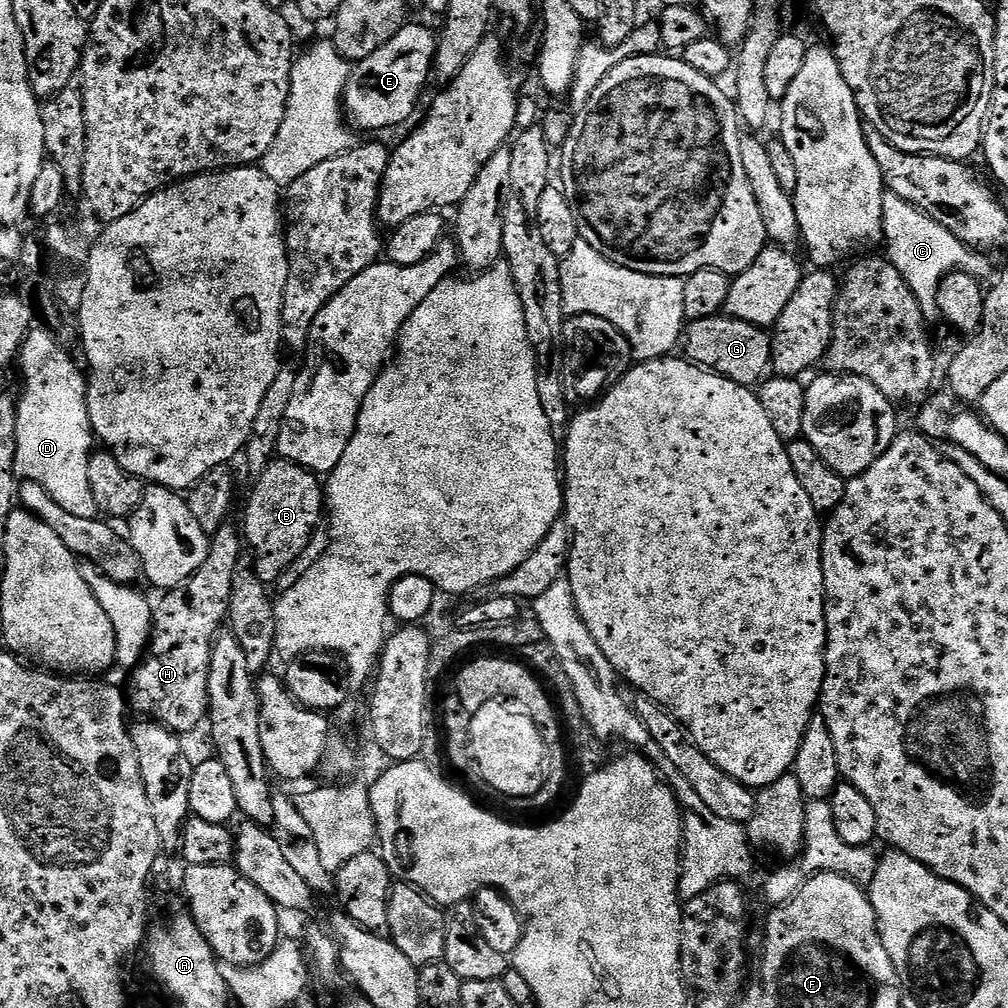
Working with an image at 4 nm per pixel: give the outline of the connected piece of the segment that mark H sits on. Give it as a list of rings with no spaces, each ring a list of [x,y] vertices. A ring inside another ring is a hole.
[[[229,522],[219,528],[217,532],[211,533],[210,536],[210,547],[208,550],[208,557],[206,562],[202,562],[202,566],[197,572],[192,575],[185,584],[180,584],[177,588],[165,591],[164,596],[154,608],[154,619],[152,621],[152,639],[148,645],[148,651],[143,660],[136,665],[134,671],[131,673],[132,676],[132,696],[130,692],[130,704],[137,708],[141,712],[141,717],[151,718],[153,721],[159,722],[166,728],[171,728],[173,732],[177,734],[185,734],[184,732],[192,732],[200,723],[205,723],[206,717],[208,716],[208,683],[210,682],[210,664],[212,662],[212,645],[218,635],[218,633],[225,627],[228,618],[228,607],[232,601],[232,583],[236,578],[236,570],[241,567],[242,560],[240,560],[240,544],[242,548],[242,536],[238,531],[237,525]]]

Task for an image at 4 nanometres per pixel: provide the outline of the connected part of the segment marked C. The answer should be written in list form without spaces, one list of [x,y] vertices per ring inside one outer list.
[[[891,194],[885,195],[882,218],[884,219],[883,243],[888,244],[887,259],[891,260],[898,274],[906,278],[910,290],[914,290],[920,308],[926,314],[936,312],[936,291],[942,278],[948,273],[963,270],[971,272],[977,278],[983,277],[985,257],[979,251],[963,244],[958,238],[954,238],[954,234],[950,234],[946,226],[934,222],[934,218],[930,218],[910,202]]]

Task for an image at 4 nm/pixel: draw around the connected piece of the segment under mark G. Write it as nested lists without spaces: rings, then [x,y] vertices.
[[[727,314],[691,321],[682,336],[682,352],[684,348],[683,355],[691,363],[730,378],[743,388],[759,385],[769,375],[771,344],[771,335],[765,329]]]

